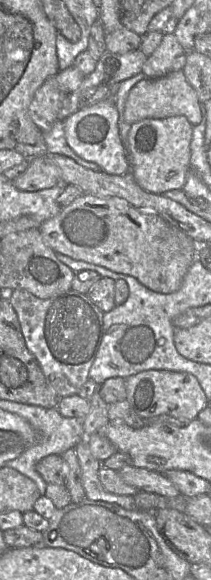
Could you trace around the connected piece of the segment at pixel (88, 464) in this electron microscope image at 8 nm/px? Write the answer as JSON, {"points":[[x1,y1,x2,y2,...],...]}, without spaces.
{"points":[[86,440,81,441,74,449,80,466,81,483,86,498,116,503,126,510,138,510,133,496,113,494,102,486,98,477,101,462,94,458]]}

